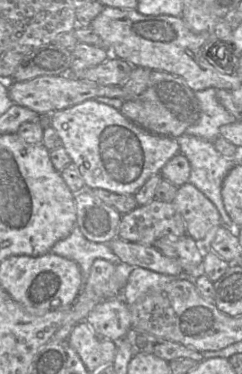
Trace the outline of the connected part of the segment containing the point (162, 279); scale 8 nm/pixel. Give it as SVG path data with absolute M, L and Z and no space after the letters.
M134 267L121 292L121 298L130 306L153 287L175 280L194 281L194 278L185 271L177 275L166 275L142 267Z

